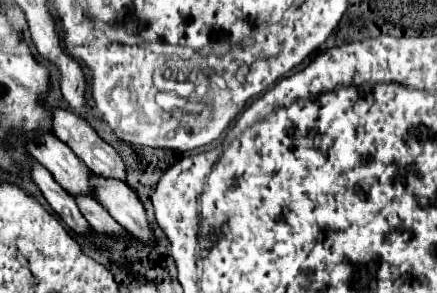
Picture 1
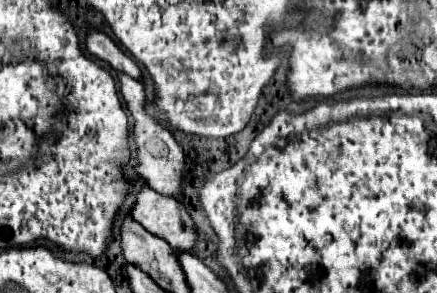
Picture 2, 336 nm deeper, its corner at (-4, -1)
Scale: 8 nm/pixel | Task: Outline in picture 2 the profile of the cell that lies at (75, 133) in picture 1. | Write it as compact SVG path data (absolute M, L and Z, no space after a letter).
M142 184L130 214L146 230L164 238L174 250L190 252L194 248L196 230L192 218L176 198L158 194L148 184Z

